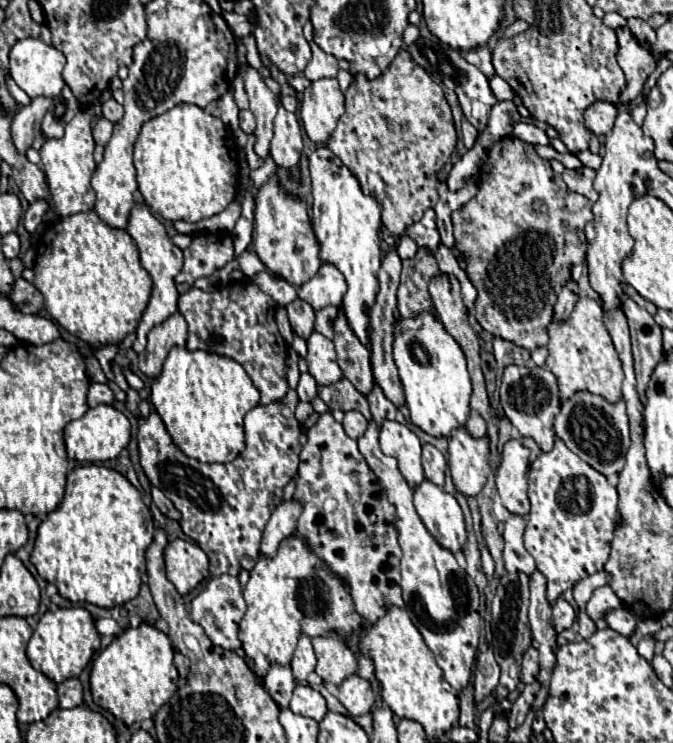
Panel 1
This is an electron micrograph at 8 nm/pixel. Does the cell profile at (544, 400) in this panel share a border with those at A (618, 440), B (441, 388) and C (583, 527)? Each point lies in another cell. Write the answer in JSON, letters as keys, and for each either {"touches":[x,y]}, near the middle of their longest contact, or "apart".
{"A":{"touches":[555,417]},"B":"apart","C":{"touches":[551,447]}}

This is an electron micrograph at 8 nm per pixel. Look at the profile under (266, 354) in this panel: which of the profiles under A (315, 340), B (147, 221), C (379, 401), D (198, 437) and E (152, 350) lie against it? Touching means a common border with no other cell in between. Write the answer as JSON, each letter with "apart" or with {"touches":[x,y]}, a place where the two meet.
{"A":"apart","B":{"touches":[177,303]},"C":"apart","D":{"touches":[235,360]},"E":{"touches":[187,326]}}

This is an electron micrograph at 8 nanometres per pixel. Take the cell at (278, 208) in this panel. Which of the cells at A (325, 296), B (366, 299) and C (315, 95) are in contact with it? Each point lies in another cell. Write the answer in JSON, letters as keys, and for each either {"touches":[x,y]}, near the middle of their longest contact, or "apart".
{"A":{"touches":[312,276]},"B":{"touches":[317,239]},"C":"apart"}

